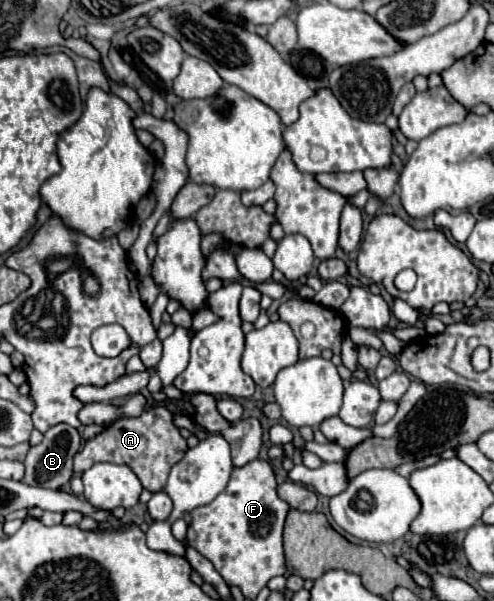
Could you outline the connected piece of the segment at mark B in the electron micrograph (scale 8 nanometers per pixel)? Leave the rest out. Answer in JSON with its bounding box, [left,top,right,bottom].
[23,423,81,489]

